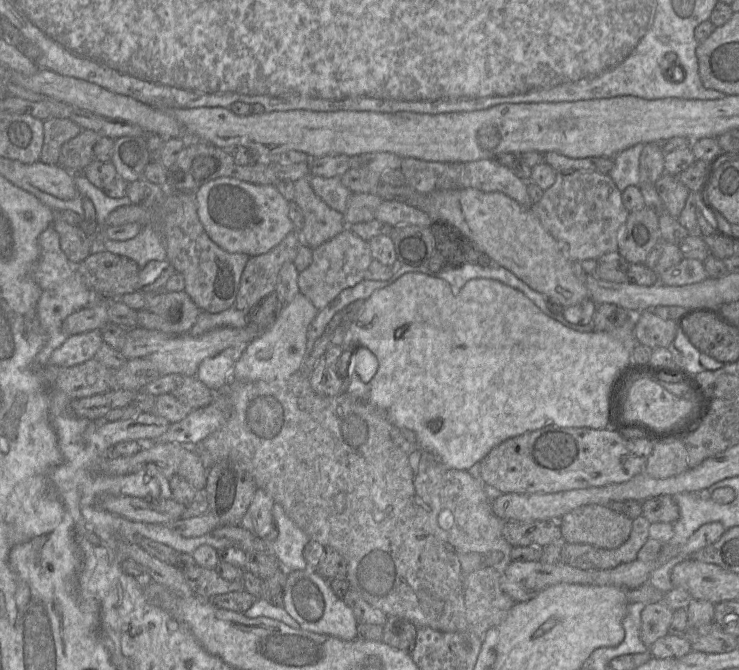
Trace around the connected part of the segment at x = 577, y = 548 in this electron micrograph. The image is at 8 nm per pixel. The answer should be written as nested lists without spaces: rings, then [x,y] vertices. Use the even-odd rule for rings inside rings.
[[[642,515],[634,519],[629,538],[614,549],[565,543],[561,549],[561,562],[582,570],[606,570],[632,562],[649,538],[650,524]]]

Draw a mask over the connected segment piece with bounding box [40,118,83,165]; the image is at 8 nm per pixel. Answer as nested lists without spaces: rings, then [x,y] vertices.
[[[52,118],[44,121],[44,144],[40,162],[58,165],[62,146],[82,132],[82,128],[68,118]]]

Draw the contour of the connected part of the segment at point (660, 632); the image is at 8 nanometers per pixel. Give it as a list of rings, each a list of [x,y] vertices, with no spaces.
[[[662,601],[646,604],[641,612],[640,638],[648,648],[668,634],[673,612]]]

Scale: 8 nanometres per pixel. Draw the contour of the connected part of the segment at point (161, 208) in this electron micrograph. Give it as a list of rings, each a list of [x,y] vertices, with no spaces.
[[[169,192],[163,203],[148,208],[132,203],[119,207],[99,226],[115,227],[127,223],[139,223],[142,227],[149,224],[160,226],[167,260],[183,275],[184,291],[201,310],[219,313],[234,306],[241,275],[250,256],[245,253],[227,252],[211,240],[199,219],[198,202],[194,192]]]

